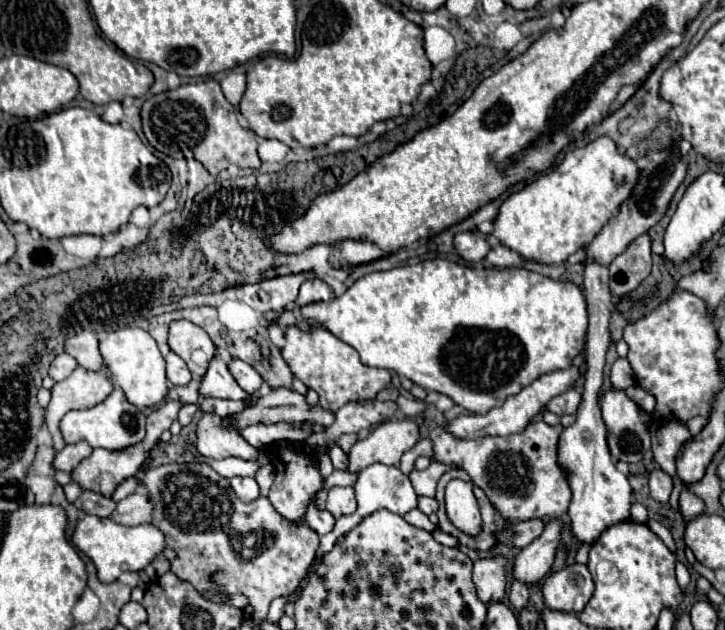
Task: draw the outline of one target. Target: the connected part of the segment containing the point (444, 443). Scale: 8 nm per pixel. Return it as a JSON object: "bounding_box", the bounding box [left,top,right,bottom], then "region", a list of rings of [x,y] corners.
{"bounding_box":[428,422,572,522],"region":[[[530,422],[524,432],[510,436],[484,436],[476,440],[460,440],[450,436],[444,428],[434,428],[428,438],[434,446],[432,460],[440,464],[456,464],[466,470],[472,484],[482,488],[490,498],[490,504],[508,522],[532,520],[532,518],[558,518],[566,514],[572,490],[568,486],[566,472],[558,466],[556,446],[562,426],[548,426],[546,422]]]}

